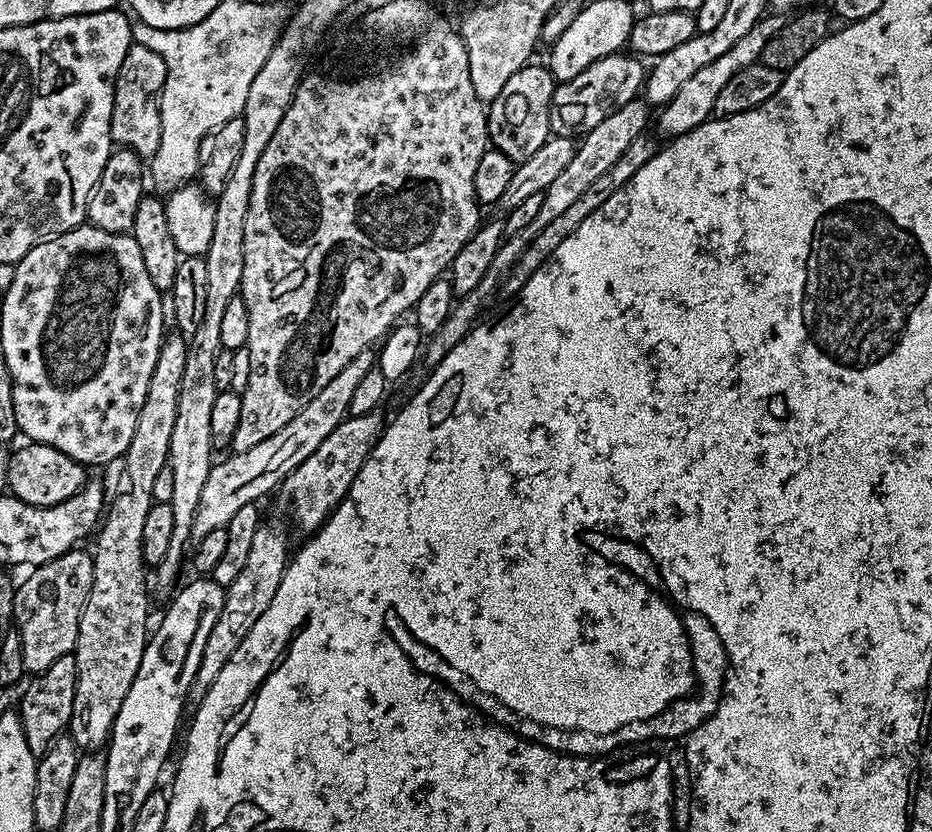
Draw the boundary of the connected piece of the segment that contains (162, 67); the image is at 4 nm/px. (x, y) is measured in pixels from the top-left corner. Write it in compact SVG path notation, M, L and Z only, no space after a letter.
M133 43L126 58L122 58L122 66L118 66L118 74L114 82L114 106L110 118L110 134L113 145L134 150L142 158L150 158L156 153L158 142L162 142L160 96L164 93L167 73L166 62L162 62L162 54L154 54L154 50L150 50L150 46Z

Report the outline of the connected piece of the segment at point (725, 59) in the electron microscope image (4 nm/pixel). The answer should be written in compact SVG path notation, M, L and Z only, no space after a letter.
M772 14L765 15L750 30L750 34L742 34L742 38L738 38L738 42L734 42L734 46L730 46L730 50L726 50L726 54L722 54L722 58L714 58L714 62L710 62L710 66L702 66L702 70L698 70L698 74L694 74L694 78L689 78L678 94L674 94L674 98L670 98L668 104L663 105L659 109L660 112L660 132L659 135L664 138L675 138L686 134L690 130L694 130L698 125L703 124L714 113L714 102L718 102L718 94L726 86L726 82L730 82L730 78L734 78L734 74L738 74L738 70L746 70L746 66L757 63L762 54L763 47L770 38L774 38L776 32L786 23L783 15Z

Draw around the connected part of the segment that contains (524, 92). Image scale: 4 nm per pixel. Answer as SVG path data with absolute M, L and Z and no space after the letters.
M529 63L518 74L514 74L502 86L502 94L487 105L488 139L491 147L500 151L506 158L519 162L530 158L548 140L550 126L550 106L557 81L547 67Z

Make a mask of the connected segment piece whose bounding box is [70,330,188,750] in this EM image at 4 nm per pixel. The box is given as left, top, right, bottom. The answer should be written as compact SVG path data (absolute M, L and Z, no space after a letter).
M172 330L167 333L164 337L164 341L160 343L160 349L158 350L158 362L154 366L154 374L150 374L150 390L146 390L146 402L142 402L142 410L138 414L138 422L134 426L134 438L130 438L130 446L127 450L124 451L123 460L124 460L124 470L121 476L120 488L117 494L113 495L110 500L110 505L107 507L106 515L103 517L102 525L99 527L98 533L100 534L96 538L96 548L94 547L94 555L92 561L94 562L94 582L92 583L92 589L88 595L88 601L86 606L82 610L82 618L80 619L80 625L78 626L78 638L76 639L76 651L74 653L76 657L76 669L78 670L78 682L76 683L76 693L74 694L74 706L72 707L72 718L70 721L70 735L72 740L75 741L77 748L81 750L100 750L105 747L108 743L108 738L112 734L112 727L114 726L114 718L118 718L118 710L122 710L122 702L126 702L126 694L130 694L130 685L134 682L134 674L138 674L138 665L142 662L142 654L144 653L144 648L148 644L148 637L150 635L150 624L148 628L148 580L150 584L150 576L144 573L146 570L146 563L143 558L143 536L142 530L145 529L146 514L150 514L150 508L154 503L152 495L154 494L154 481L157 479L158 473L161 472L163 466L168 463L168 451L170 450L170 434L174 434L174 418L178 418L178 390L182 386L182 370L186 367L186 354L188 353L188 340L185 339L179 331Z

